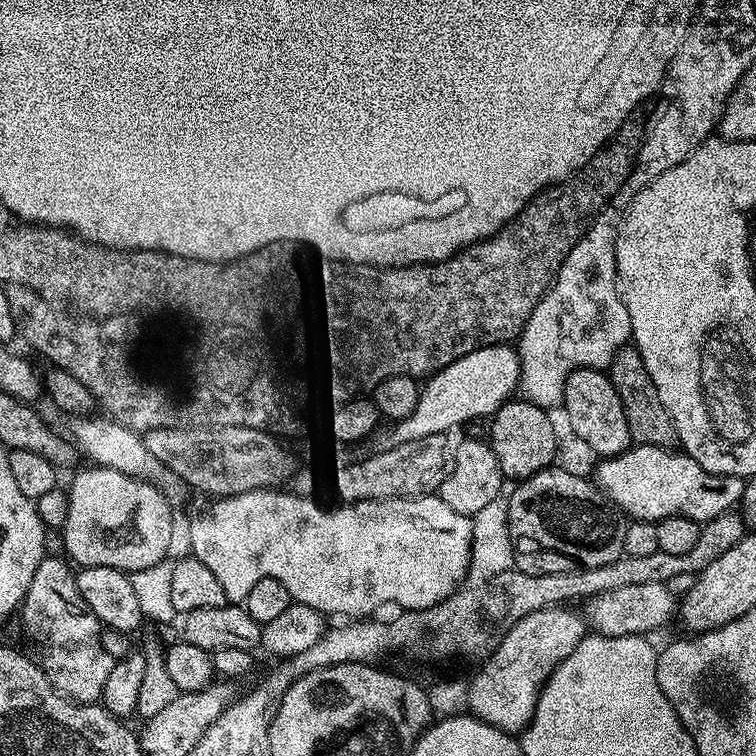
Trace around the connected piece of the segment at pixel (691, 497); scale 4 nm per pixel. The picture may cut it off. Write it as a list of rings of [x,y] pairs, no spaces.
[[[636,444],[627,452],[601,459],[599,463],[594,475],[596,487],[633,521],[655,522],[671,516],[685,516],[707,522],[733,509],[744,499],[745,481],[741,477],[716,476],[680,450]]]

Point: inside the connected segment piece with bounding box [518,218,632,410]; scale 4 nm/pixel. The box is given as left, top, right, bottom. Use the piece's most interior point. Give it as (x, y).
(583, 321)

